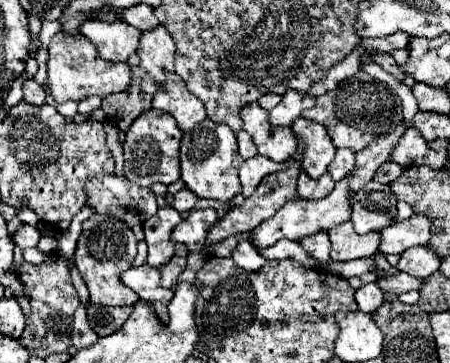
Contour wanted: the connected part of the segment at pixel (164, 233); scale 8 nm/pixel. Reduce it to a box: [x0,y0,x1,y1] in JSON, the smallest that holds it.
[144,207,182,269]

